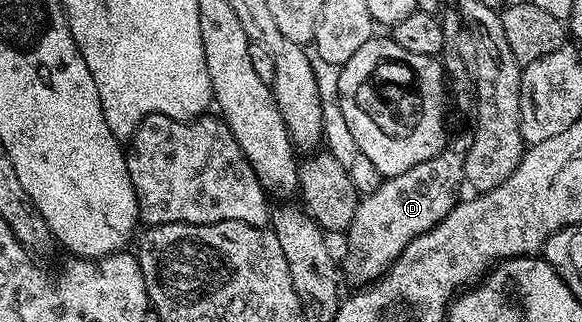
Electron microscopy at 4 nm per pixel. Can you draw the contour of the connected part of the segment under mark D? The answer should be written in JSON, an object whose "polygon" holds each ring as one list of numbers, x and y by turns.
{"polygon":[[472,134,457,135,446,142,444,149,431,161,423,161,423,165,415,165,407,169,407,173,399,173,382,178,371,194,364,196,355,209,355,217,351,221,345,243,345,263,343,259,343,275,353,285,368,285,377,282,393,262,423,233,427,233,439,221,451,213,451,209,459,201,461,187,465,183,465,166,467,153,471,149]]}

